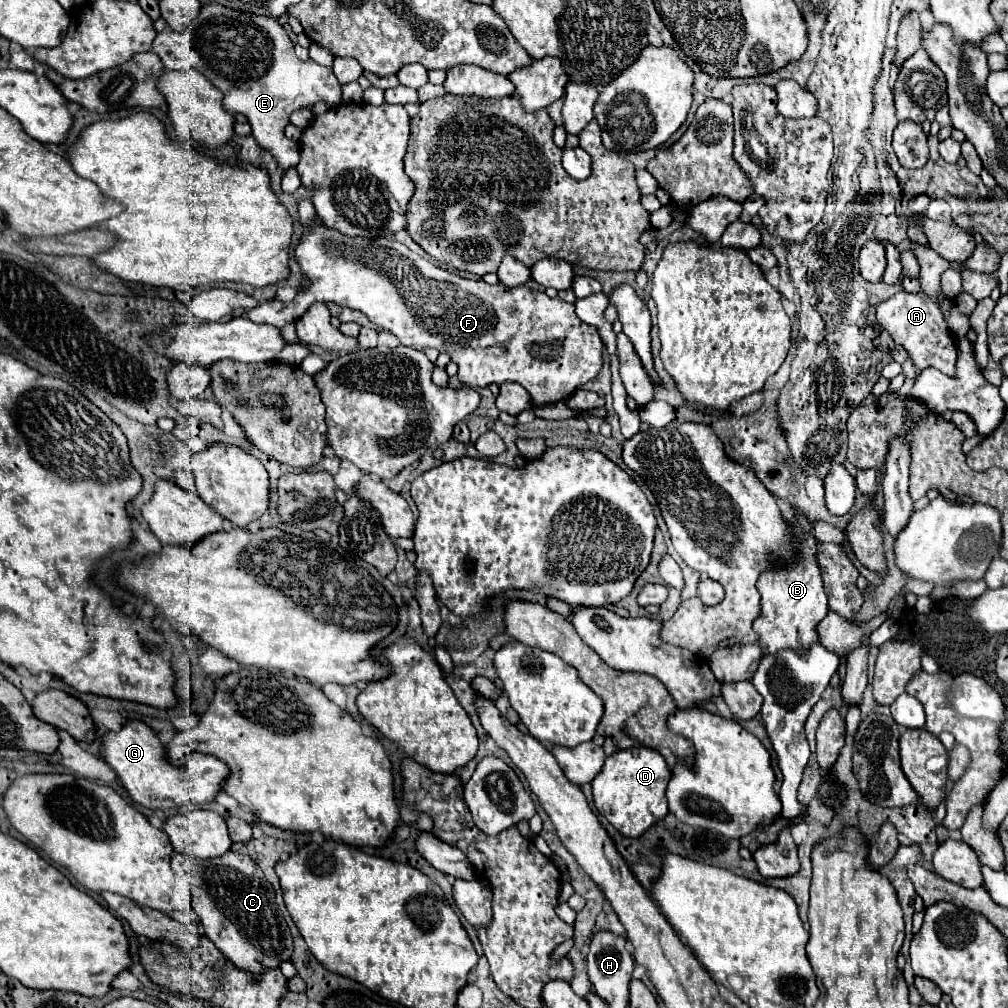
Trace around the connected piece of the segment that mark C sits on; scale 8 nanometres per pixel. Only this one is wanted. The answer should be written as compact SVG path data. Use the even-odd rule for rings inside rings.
M228 850L224 856L208 862L174 852L172 868L176 874L192 876L192 898L198 898L198 902L192 902L192 908L202 920L204 934L236 968L256 976L264 966L274 968L282 960L290 960L292 936L288 932L288 924L276 906L274 888L250 856Z

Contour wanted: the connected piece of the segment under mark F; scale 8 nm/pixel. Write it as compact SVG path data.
M314 218L308 232L302 234L298 246L294 248L296 262L306 278L302 290L298 290L294 302L268 300L258 304L246 316L258 324L274 324L278 328L290 324L314 302L334 302L352 310L360 310L368 316L372 324L382 330L392 332L404 346L412 348L436 348L446 352L458 364L460 382L470 388L486 388L488 384L518 382L524 386L532 398L534 406L556 404L568 400L576 388L594 380L602 370L602 338L596 326L582 322L574 306L560 300L548 298L540 290L528 286L506 288L502 284L490 286L484 280L468 280L440 266L434 266L426 258L408 250L404 244L396 242L392 236L380 238L352 238L342 232L328 228L322 218Z

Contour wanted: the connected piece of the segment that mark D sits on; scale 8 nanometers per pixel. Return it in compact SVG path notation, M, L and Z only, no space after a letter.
M646 746L618 750L606 758L602 770L594 776L592 796L596 810L626 838L638 838L652 824L668 814L666 804L666 784L670 780L670 770L660 752Z

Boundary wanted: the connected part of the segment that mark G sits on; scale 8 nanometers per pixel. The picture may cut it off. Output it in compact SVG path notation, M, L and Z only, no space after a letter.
M140 720L126 722L118 732L102 736L100 754L104 762L116 772L118 782L126 788L130 798L150 810L168 810L182 804L204 804L214 800L228 776L228 766L212 756L192 752L192 768L176 768L166 760L164 744Z

